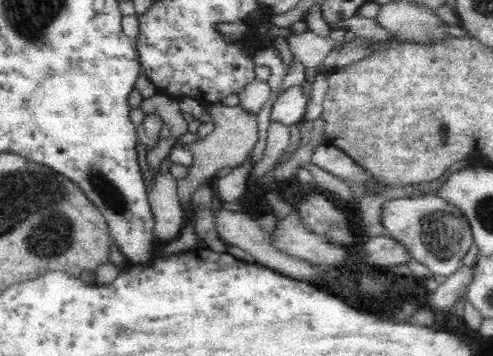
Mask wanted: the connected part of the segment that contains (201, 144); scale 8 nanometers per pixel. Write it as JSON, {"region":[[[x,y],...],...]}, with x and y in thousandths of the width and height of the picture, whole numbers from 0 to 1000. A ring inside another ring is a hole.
{"region":[[[452,289],[414,295],[418,315],[426,323],[432,346],[432,365],[414,390],[381,404],[381,419],[389,427],[391,455],[381,469],[381,492],[359,508],[359,553],[363,576],[371,593],[371,624],[379,624],[385,601],[387,553],[404,520],[422,511],[436,483],[454,472],[477,472],[491,461],[513,421],[521,399],[521,320],[509,320],[489,303],[489,295],[460,301]]]}

